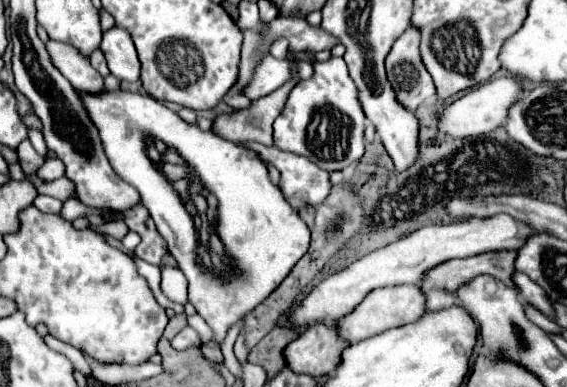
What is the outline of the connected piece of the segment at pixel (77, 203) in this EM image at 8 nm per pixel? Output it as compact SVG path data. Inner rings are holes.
M69 199L63 203L63 207L59 215L65 220L72 222L77 217L84 216L86 214L94 214L99 215L99 217L103 217L103 209L87 207L79 199Z

